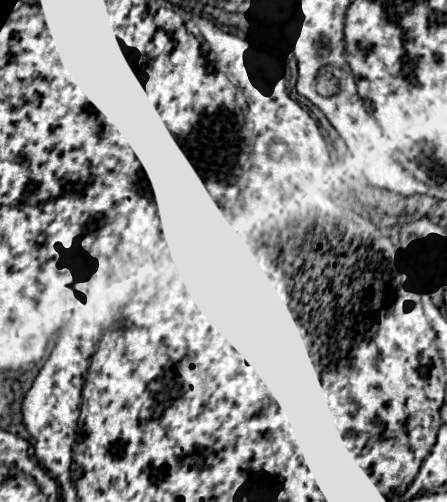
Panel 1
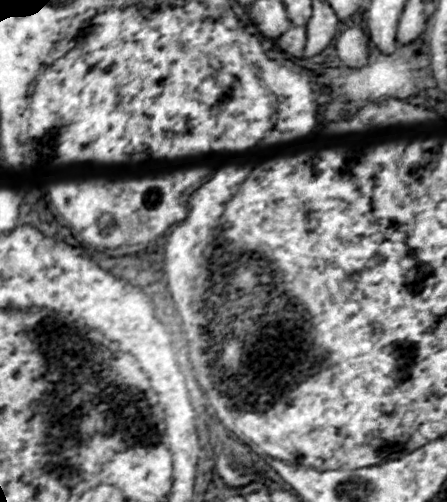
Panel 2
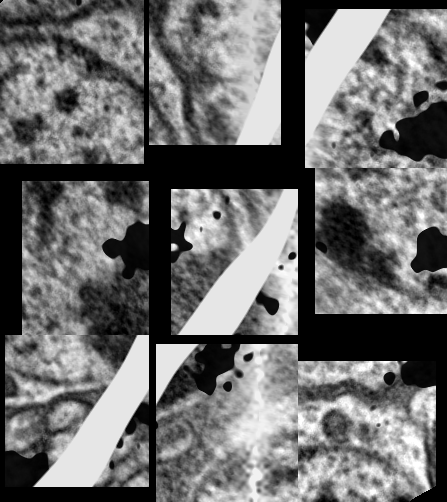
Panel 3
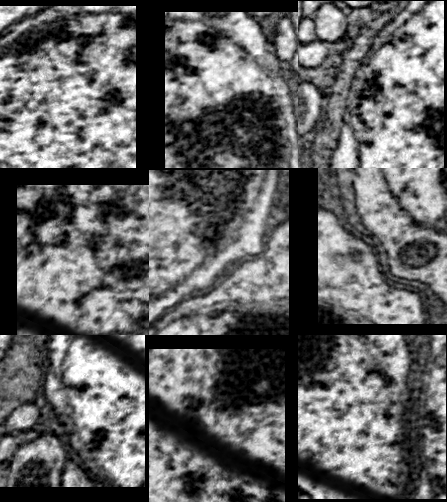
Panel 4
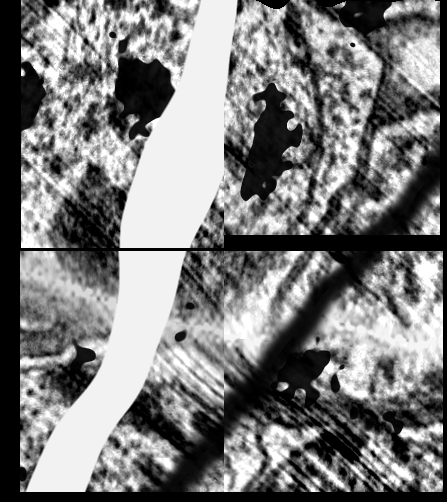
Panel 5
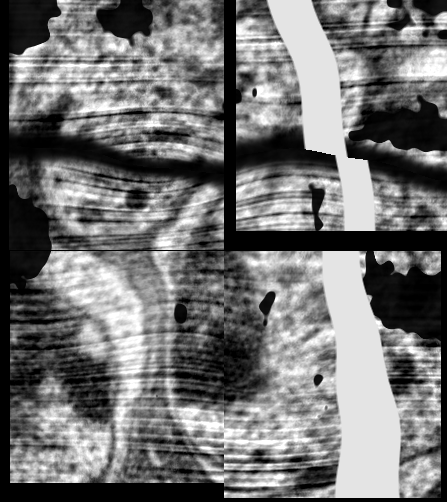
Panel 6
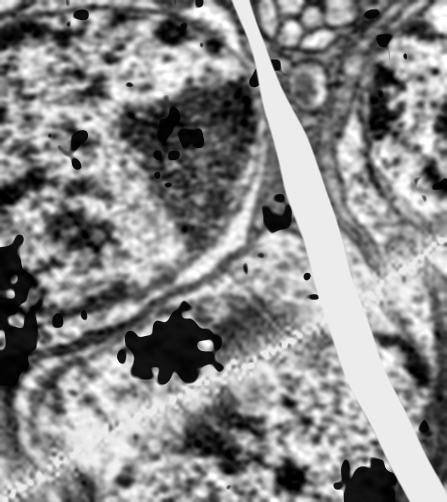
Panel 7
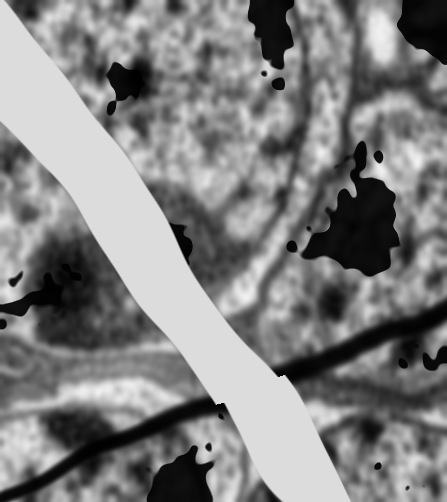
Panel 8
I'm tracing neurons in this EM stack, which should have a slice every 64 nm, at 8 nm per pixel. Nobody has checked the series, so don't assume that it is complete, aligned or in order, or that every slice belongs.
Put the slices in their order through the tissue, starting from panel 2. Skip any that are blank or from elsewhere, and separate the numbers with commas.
2, 6, 8, 5, 3, 1, 7, 4

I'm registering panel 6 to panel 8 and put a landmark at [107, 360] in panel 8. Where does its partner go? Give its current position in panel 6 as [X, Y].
[163, 330]

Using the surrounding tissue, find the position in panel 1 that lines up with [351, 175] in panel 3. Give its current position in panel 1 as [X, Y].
[104, 189]

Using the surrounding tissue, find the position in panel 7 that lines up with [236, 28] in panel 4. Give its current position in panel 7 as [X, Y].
[203, 18]

